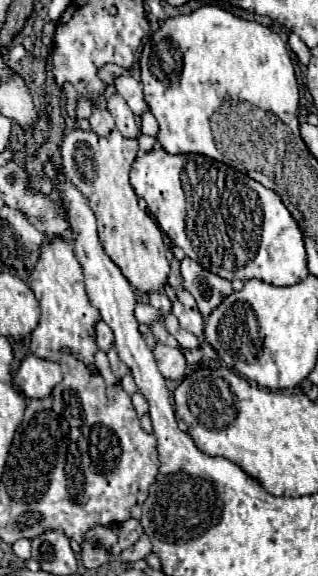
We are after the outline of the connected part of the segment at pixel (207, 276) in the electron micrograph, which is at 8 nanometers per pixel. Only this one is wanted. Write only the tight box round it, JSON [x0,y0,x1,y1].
[181,258,233,318]

